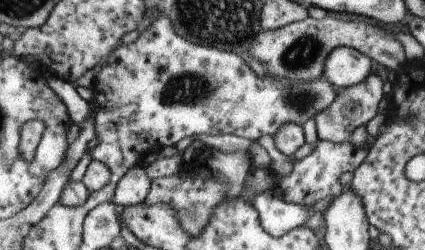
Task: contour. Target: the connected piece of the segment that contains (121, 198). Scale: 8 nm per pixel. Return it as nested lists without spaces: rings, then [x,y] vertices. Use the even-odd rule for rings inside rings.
[[[143,166],[134,167],[126,177],[120,181],[114,202],[122,209],[144,204],[151,195],[153,181],[148,170]]]

